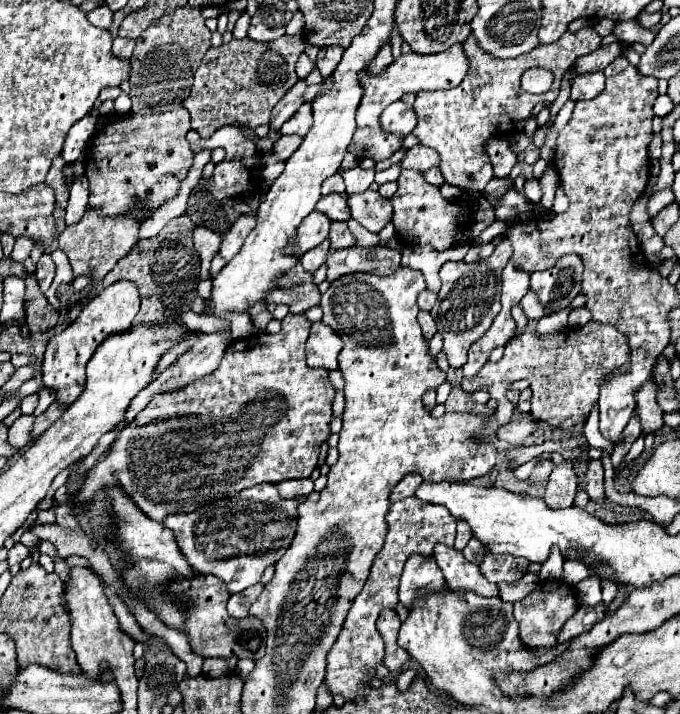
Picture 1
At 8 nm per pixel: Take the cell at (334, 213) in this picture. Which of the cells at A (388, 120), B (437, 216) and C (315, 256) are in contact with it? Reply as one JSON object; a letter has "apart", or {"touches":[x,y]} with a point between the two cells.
{"A":"apart","B":"apart","C":"apart"}

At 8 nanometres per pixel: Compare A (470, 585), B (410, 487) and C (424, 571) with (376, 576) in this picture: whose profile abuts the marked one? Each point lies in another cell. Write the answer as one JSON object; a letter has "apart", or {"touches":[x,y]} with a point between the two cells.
{"A":{"touches":[440,544]},"B":{"touches":[403,499]},"C":{"touches":[403,569]}}

